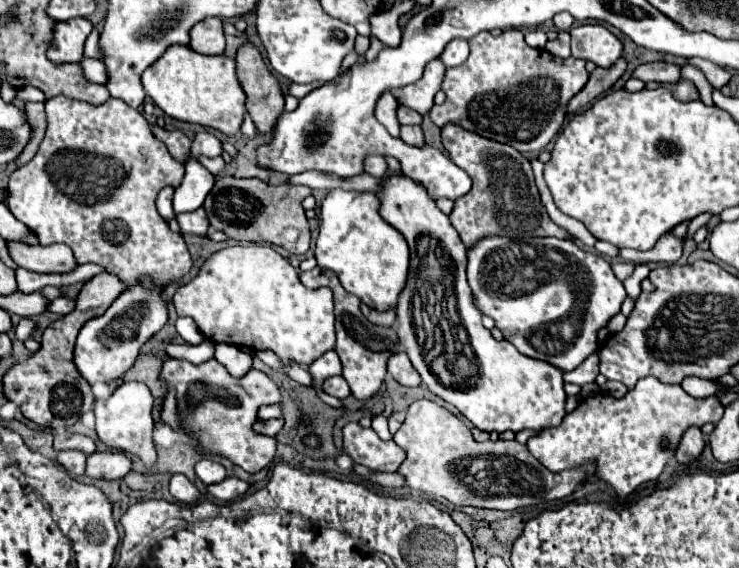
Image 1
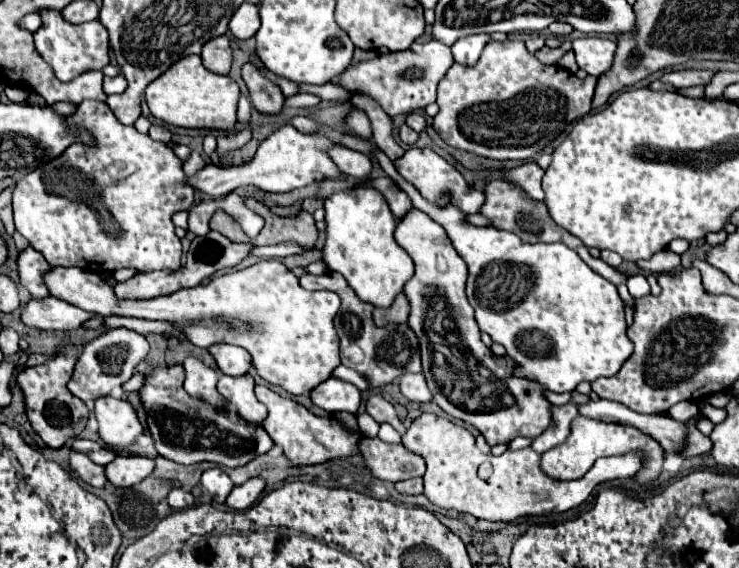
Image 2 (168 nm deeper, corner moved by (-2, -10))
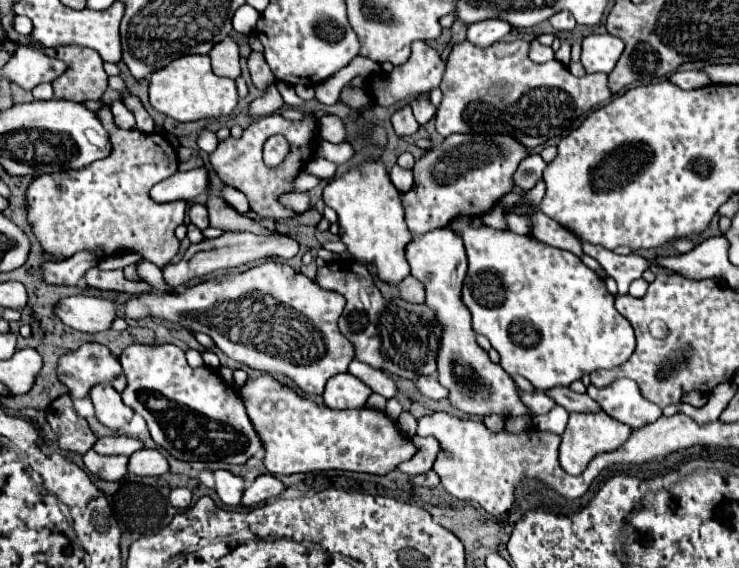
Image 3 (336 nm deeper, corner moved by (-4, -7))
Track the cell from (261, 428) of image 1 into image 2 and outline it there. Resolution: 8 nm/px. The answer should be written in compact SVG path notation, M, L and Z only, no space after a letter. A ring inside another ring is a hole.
M175 363L171 367L155 367L147 371L145 383L139 389L139 397L147 415L147 427L161 457L181 465L209 461L225 467L241 467L273 447L273 441L263 427L245 421L227 405L213 407L201 397L187 395L183 381L183 365Z

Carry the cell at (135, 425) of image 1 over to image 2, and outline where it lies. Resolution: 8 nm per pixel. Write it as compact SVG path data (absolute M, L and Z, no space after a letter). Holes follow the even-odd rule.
M111 395L99 397L95 401L95 417L101 439L111 447L131 445L135 437L143 433L143 425L139 423L133 407L123 399L115 399Z

